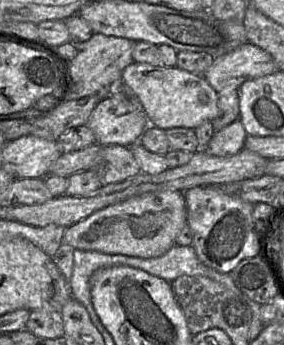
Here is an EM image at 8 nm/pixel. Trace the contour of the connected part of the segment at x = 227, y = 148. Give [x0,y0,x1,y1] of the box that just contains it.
[205,119,246,157]

